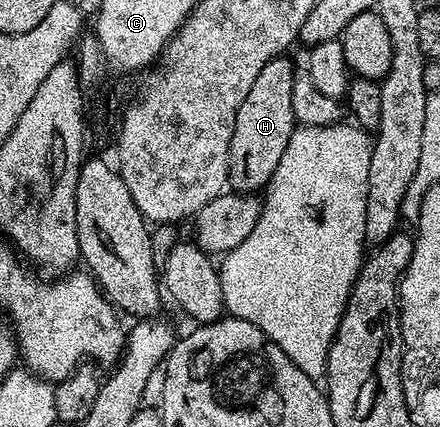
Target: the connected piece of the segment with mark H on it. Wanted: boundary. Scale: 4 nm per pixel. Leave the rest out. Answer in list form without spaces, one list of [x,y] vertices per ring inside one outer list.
[[[281,55],[270,59],[262,67],[258,79],[250,86],[242,107],[238,107],[238,119],[234,119],[234,135],[230,138],[228,183],[237,193],[255,193],[263,190],[272,180],[278,163],[290,143],[290,135],[298,128],[294,115],[294,79],[298,72],[292,66],[291,56]]]

